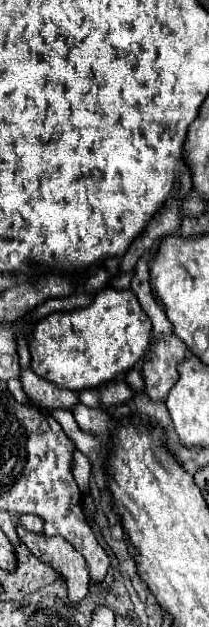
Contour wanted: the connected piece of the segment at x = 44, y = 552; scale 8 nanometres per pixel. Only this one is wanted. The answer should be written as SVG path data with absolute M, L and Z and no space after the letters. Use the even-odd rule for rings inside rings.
M22 525L16 527L18 537L34 553L34 557L46 557L48 565L64 579L68 589L68 599L78 605L88 595L90 575L84 557L74 551L62 537L46 537L42 533L30 533Z

